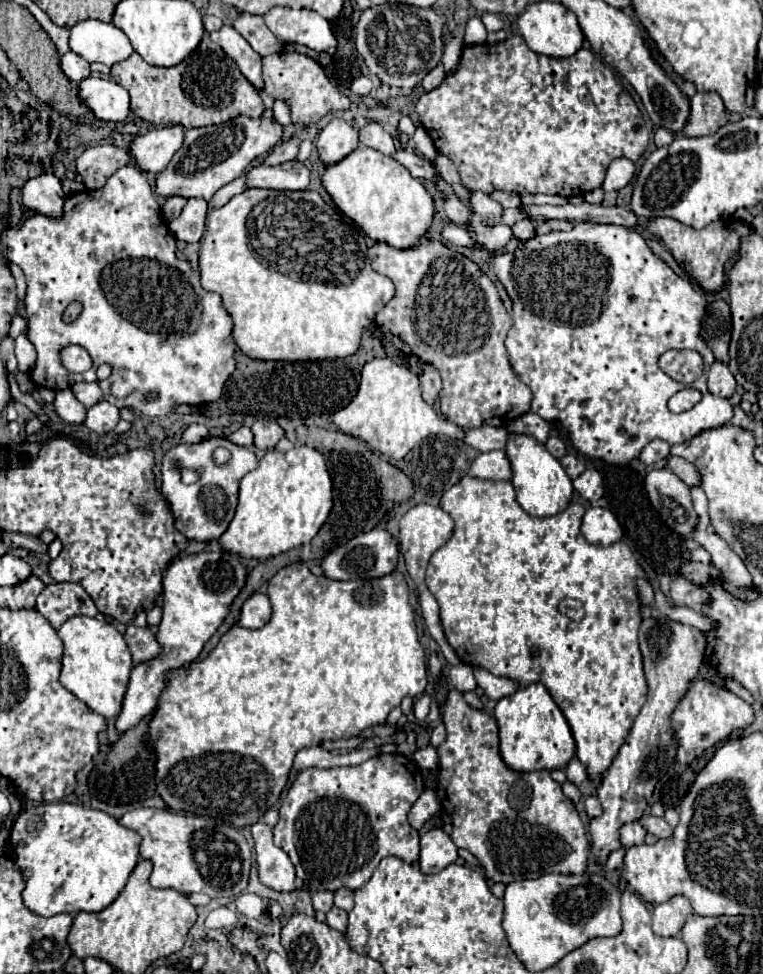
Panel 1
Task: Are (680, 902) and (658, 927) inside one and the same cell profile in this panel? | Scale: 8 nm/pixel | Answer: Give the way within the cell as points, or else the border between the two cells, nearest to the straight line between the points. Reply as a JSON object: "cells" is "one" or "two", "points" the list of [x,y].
{"cells":"one","points":[[673,918]]}

